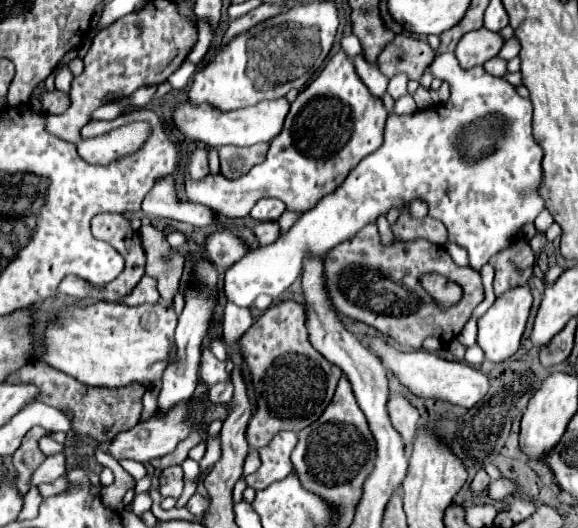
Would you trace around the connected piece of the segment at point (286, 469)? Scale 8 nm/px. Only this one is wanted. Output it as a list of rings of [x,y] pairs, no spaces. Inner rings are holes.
[[[280,431],[270,441],[270,445],[260,449],[262,467],[246,477],[248,487],[252,489],[264,489],[272,485],[274,481],[282,481],[292,473],[290,453],[298,443],[298,435],[294,431]]]

